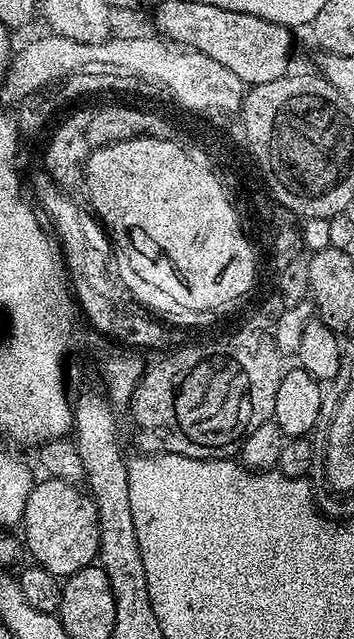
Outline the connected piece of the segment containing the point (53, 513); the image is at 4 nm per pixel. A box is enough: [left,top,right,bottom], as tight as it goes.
[22,477,100,577]

